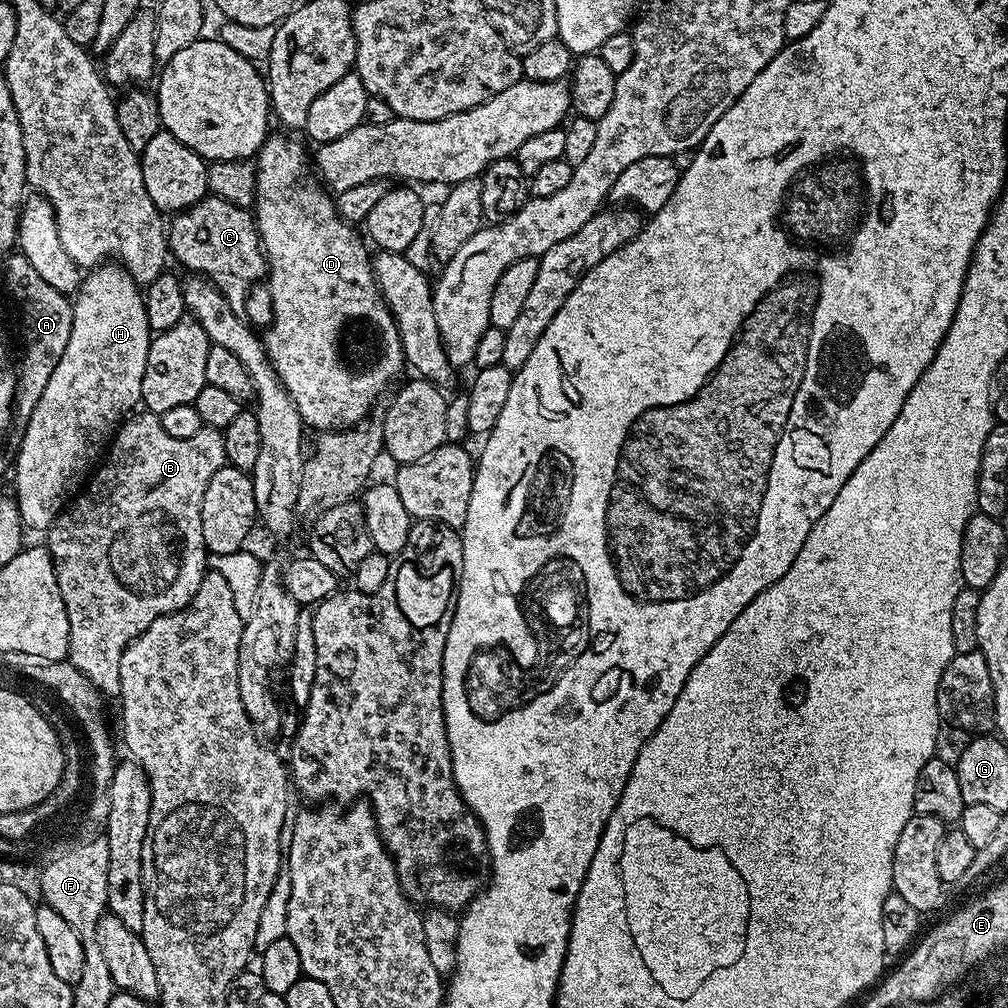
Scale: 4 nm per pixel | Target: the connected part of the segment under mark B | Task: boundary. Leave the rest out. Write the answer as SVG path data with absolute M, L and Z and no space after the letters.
M147 410L137 411L117 427L102 463L91 473L90 479L83 485L79 495L65 507L59 518L48 529L46 547L54 562L58 590L62 590L62 602L66 602L66 618L70 618L70 646L67 659L105 697L116 698L120 695L120 663L129 642L136 636L141 636L150 626L150 622L187 608L188 603L198 594L198 586L202 586L202 578L206 571L206 549L202 538L202 494L206 494L210 478L214 478L214 474L218 474L218 470L225 467L225 464L226 442L221 429L201 426L198 434L194 434L194 438L170 438L170 434L162 430L162 422L157 413Z

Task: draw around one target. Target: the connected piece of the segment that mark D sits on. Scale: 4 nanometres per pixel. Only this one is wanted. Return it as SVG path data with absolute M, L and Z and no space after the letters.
M269 135L254 160L254 215L268 262L266 285L272 299L272 325L268 333L263 333L264 349L309 429L351 428L371 413L372 403L395 382L400 371L405 371L404 346L396 320L376 284L365 237L361 233L360 237L347 220L340 219L329 189L315 179L308 180L309 153L307 156L303 146L288 137L291 135L280 135L284 136Z

